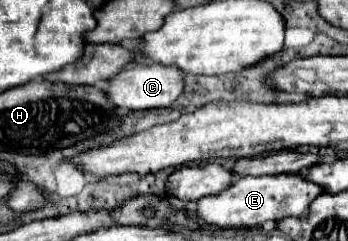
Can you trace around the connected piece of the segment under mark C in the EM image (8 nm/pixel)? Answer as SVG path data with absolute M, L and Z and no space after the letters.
M135 64L133 68L125 68L123 74L111 78L105 86L105 92L113 104L123 110L151 110L151 108L167 108L171 106L185 88L185 74L177 66L143 66Z

